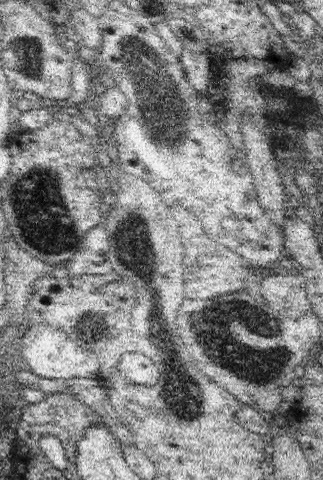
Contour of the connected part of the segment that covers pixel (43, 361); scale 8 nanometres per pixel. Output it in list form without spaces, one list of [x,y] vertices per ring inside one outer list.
[[[28,325],[20,344],[22,344],[20,354],[22,354],[24,368],[38,378],[46,378],[46,380],[98,378],[100,362],[96,358],[97,350],[80,346],[49,326]]]

